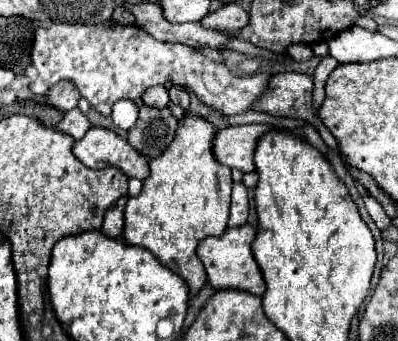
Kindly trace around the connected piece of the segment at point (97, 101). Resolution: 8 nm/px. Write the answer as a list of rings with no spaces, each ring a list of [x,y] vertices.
[[[40,22],[34,32],[32,64],[38,70],[38,78],[30,84],[32,94],[46,94],[56,82],[70,80],[90,106],[104,116],[112,114],[114,102],[122,98],[140,98],[148,86],[164,84],[166,78],[192,90],[202,102],[226,114],[252,112],[270,84],[268,74],[238,78],[230,74],[224,64],[202,56],[190,46],[160,42],[142,28],[120,26],[116,22],[106,22],[102,26]]]

